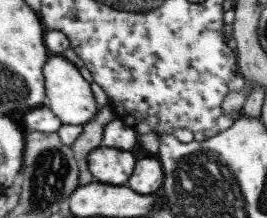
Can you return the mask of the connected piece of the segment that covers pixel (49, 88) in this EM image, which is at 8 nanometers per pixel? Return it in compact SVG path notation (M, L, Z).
M49 56L43 64L42 73L44 96L48 101L46 106L62 124L83 125L95 115L97 108L95 108L89 83L81 77L75 65L62 56Z

